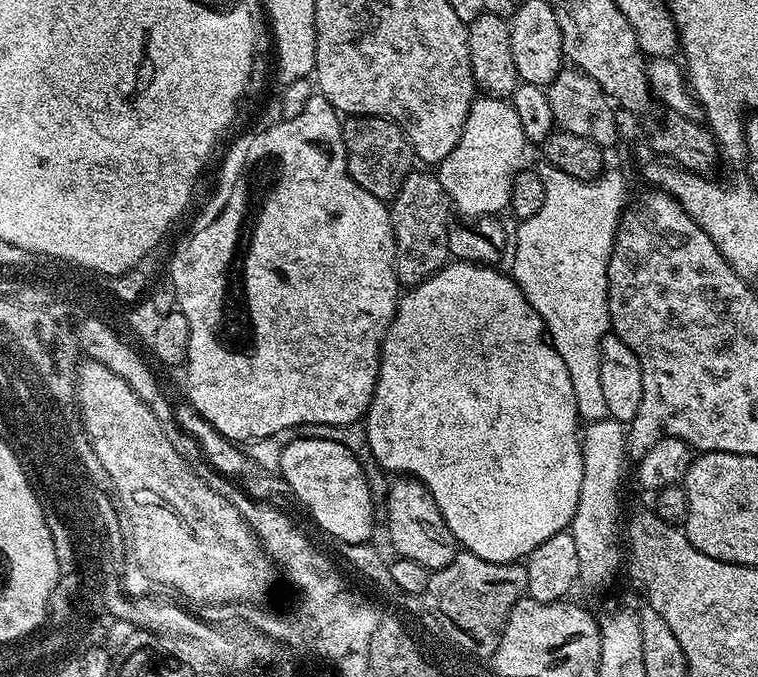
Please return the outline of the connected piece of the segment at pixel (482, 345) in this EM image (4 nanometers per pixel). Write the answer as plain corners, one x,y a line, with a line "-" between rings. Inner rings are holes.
448,262
428,280
413,287
397,303
396,317
392,319
384,335
384,344
380,347
380,369
376,375
372,403
368,405
366,413
366,427
370,450
374,450
374,458
378,458
384,471
418,479
428,487
442,518
446,518
446,526
450,526
461,549
478,554
478,558
486,558
490,562
511,564
527,558
539,544
546,542
546,538
565,531
571,525
583,484
580,449
582,421
578,414
578,402
574,402
574,385
570,383
570,370
566,370
566,362
562,362
556,347
548,339
542,318
534,306
526,302
511,275
500,270
499,267
486,264

